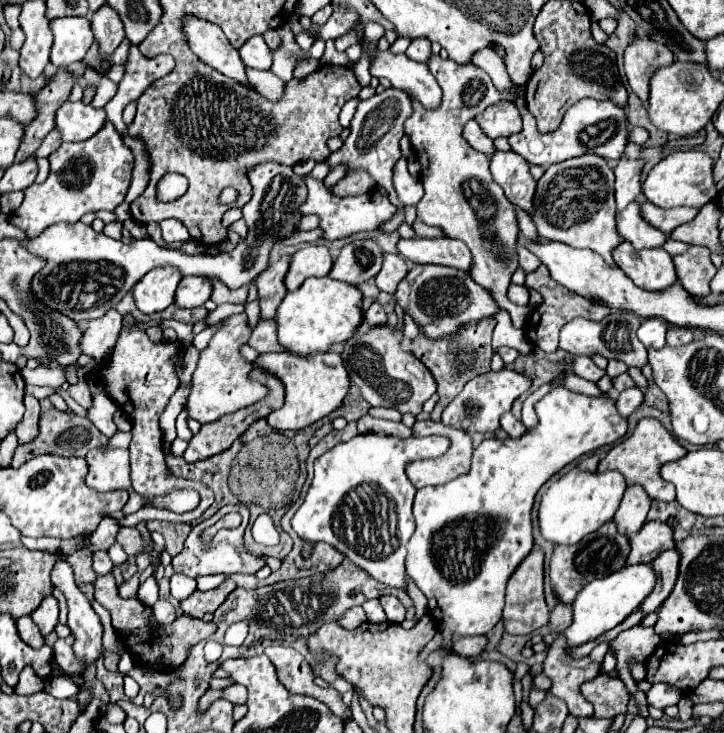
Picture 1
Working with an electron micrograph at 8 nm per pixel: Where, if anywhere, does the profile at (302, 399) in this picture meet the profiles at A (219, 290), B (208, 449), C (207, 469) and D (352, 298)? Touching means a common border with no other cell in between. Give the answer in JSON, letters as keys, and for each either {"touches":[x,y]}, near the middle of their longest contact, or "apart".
{"A":"apart","B":{"touches":[280,382]},"C":{"touches":[285,430]},"D":{"touches":[306,355]}}

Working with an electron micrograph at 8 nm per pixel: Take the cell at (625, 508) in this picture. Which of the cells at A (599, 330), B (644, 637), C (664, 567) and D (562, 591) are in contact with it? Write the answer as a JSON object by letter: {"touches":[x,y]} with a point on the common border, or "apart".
{"A":"apart","B":"apart","C":"apart","D":{"touches":[618,531]}}

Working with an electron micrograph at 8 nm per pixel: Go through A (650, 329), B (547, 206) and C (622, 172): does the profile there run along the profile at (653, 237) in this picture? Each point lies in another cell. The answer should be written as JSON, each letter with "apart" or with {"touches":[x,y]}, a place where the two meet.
{"A":"apart","B":{"touches":[616,227]},"C":{"touches":[628,205]}}

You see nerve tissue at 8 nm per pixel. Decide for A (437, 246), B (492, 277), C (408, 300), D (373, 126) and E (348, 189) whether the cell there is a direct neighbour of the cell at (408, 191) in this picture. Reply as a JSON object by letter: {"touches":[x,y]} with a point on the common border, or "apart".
{"A":"apart","B":{"touches":[423,190]},"C":"apart","D":{"touches":[392,179]},"E":"apart"}

